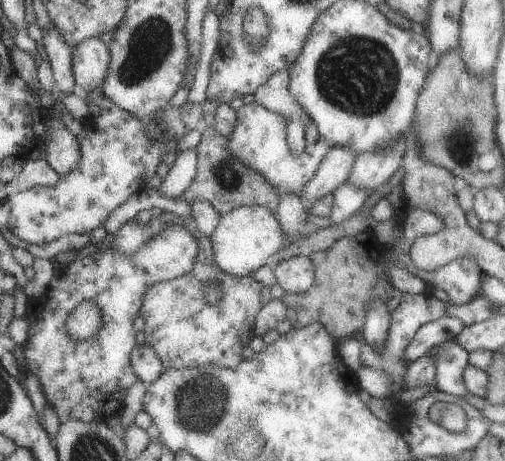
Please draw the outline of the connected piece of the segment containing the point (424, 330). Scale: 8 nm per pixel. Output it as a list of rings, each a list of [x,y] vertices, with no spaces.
[[[443,315],[436,320],[424,323],[403,350],[404,365],[406,366],[418,357],[424,356],[434,345],[447,340],[453,341],[463,328],[463,322],[453,316]]]

